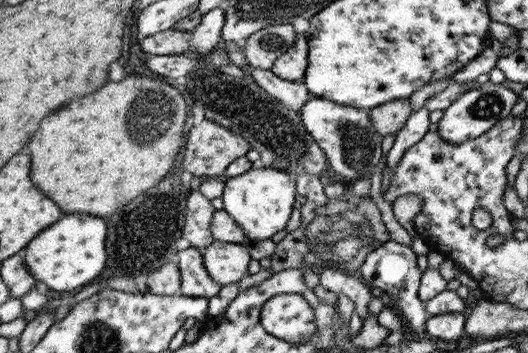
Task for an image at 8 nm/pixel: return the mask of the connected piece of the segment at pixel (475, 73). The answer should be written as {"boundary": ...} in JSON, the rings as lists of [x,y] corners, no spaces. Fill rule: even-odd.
{"boundary":[[[488,29],[487,38],[483,38],[483,50],[481,50],[481,54],[474,60],[471,60],[462,70],[459,70],[453,80],[463,85],[465,82],[473,82],[473,80],[482,74],[491,74],[493,70],[496,70],[499,60],[498,54],[502,46],[503,45],[491,35]]]}

